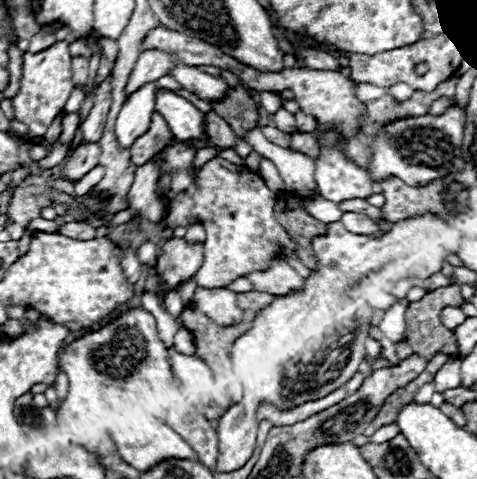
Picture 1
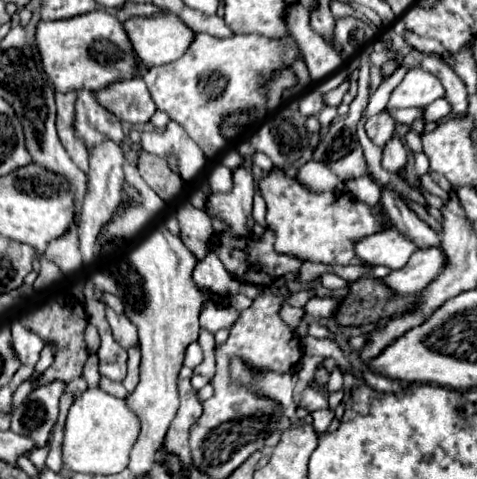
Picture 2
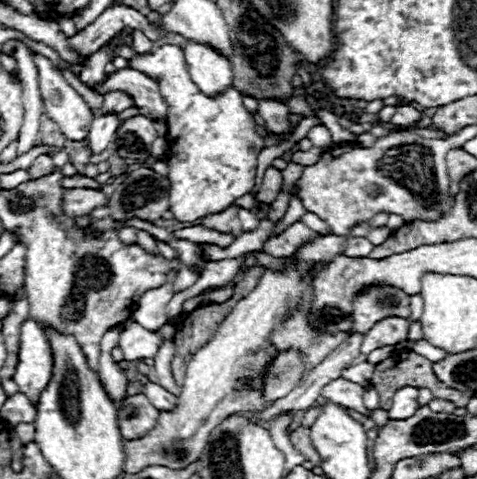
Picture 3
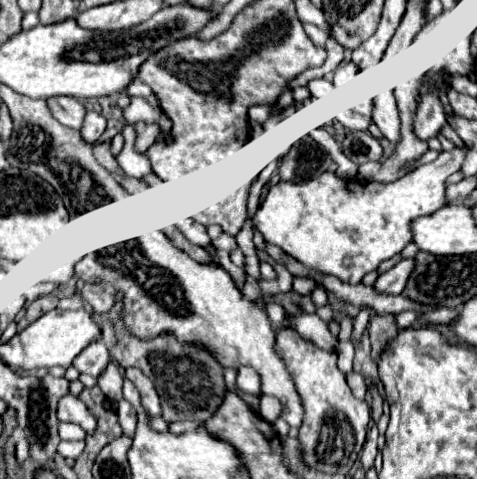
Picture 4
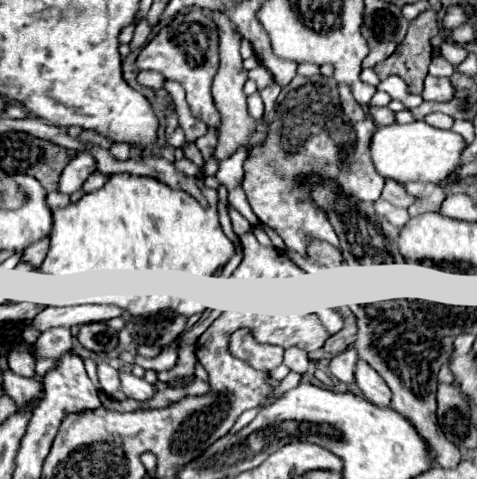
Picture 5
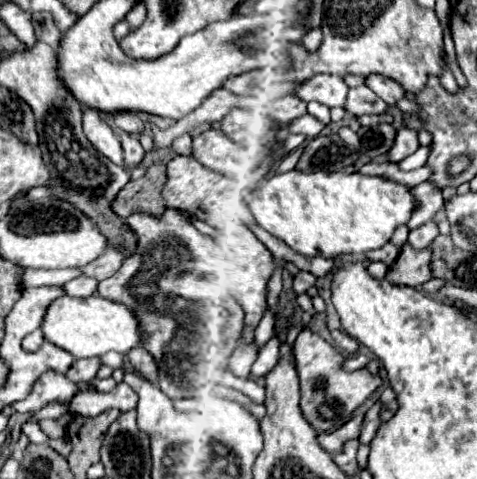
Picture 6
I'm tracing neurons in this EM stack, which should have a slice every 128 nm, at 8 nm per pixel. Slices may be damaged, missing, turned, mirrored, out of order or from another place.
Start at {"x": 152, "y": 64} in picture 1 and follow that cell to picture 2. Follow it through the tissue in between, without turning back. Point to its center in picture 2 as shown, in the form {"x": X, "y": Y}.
{"x": 405, "y": 221}

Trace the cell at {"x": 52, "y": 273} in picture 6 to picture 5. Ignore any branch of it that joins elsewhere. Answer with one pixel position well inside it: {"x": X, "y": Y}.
{"x": 461, "y": 205}

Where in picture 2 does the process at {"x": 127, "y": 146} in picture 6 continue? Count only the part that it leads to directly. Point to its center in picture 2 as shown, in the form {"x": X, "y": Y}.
{"x": 106, "y": 184}

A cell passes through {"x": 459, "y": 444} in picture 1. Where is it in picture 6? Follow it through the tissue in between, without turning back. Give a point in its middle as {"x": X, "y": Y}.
{"x": 88, "y": 326}

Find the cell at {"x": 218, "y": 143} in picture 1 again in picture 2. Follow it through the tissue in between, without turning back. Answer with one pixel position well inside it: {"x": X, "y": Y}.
{"x": 329, "y": 281}

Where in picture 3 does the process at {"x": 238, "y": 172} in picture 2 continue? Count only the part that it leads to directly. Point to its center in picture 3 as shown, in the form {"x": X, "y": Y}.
{"x": 228, "y": 221}

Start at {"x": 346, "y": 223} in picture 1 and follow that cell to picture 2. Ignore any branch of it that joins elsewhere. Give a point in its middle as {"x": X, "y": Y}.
{"x": 193, "y": 355}

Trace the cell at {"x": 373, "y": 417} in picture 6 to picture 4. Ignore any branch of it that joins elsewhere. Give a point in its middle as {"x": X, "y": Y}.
{"x": 377, "y": 404}

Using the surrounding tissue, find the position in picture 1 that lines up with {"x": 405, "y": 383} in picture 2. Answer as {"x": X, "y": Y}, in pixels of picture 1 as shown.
{"x": 267, "y": 17}

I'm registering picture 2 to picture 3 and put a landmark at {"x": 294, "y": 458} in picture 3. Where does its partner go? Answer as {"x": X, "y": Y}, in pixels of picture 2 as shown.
{"x": 47, "y": 264}

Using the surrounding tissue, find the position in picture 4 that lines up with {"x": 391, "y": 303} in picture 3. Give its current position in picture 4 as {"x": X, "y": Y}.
{"x": 175, "y": 402}

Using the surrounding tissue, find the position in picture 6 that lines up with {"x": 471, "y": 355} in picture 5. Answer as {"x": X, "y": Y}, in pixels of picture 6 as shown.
{"x": 5, "y": 185}

